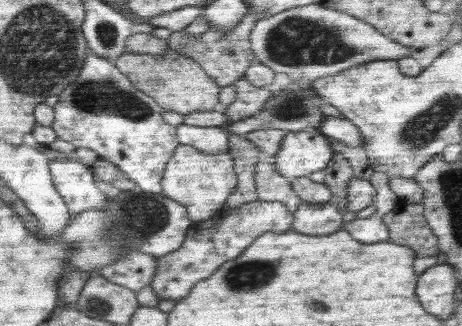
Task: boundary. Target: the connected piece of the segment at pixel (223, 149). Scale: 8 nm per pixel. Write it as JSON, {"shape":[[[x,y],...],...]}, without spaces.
{"shape":[[[182,124],[177,127],[176,135],[180,144],[196,147],[204,155],[222,155],[229,151],[228,135],[223,126],[196,127]]]}

